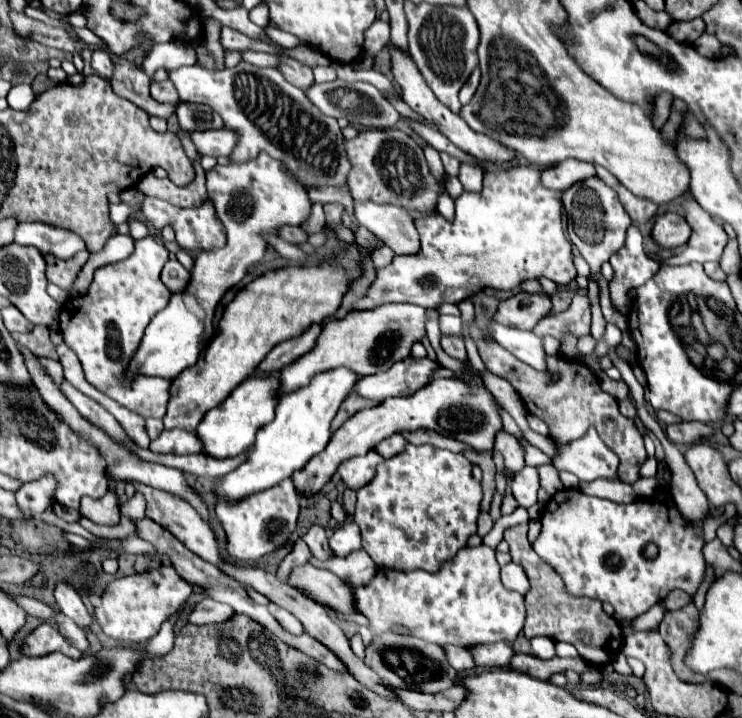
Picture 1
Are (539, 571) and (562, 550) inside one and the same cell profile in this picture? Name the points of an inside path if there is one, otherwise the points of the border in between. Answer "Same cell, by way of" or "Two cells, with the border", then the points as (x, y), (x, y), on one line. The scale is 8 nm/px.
Two cells, with the border (532, 544), (534, 551), (561, 577), (561, 580), (564, 582), (565, 592), (574, 597), (587, 597), (603, 602)

